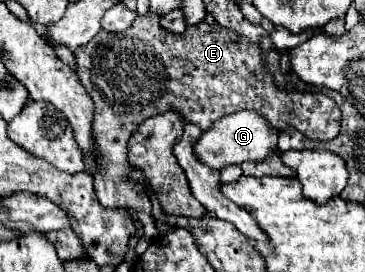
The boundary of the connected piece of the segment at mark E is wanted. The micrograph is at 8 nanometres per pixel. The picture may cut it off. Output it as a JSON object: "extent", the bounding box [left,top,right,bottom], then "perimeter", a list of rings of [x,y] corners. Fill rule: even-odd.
{"extent":[74,16,340,240],"perimeter":[[[138,16],[128,28],[128,32],[112,34],[100,30],[86,46],[80,46],[74,52],[76,58],[76,74],[80,84],[94,100],[94,144],[96,144],[96,170],[94,170],[94,190],[106,208],[134,208],[136,216],[142,224],[144,238],[154,240],[158,236],[154,218],[150,214],[152,204],[140,184],[130,182],[130,164],[128,164],[128,140],[138,130],[138,126],[152,116],[164,112],[178,112],[186,122],[198,124],[202,130],[208,130],[218,118],[226,114],[234,114],[240,110],[252,110],[266,118],[266,122],[282,132],[286,128],[296,128],[304,136],[312,140],[332,140],[340,132],[340,108],[336,102],[326,94],[312,94],[312,92],[296,92],[296,90],[282,90],[274,84],[272,72],[266,68],[262,58],[262,48],[258,42],[250,42],[248,38],[220,28],[216,22],[198,22],[188,26],[186,32],[174,34],[160,26],[160,16]]]}

